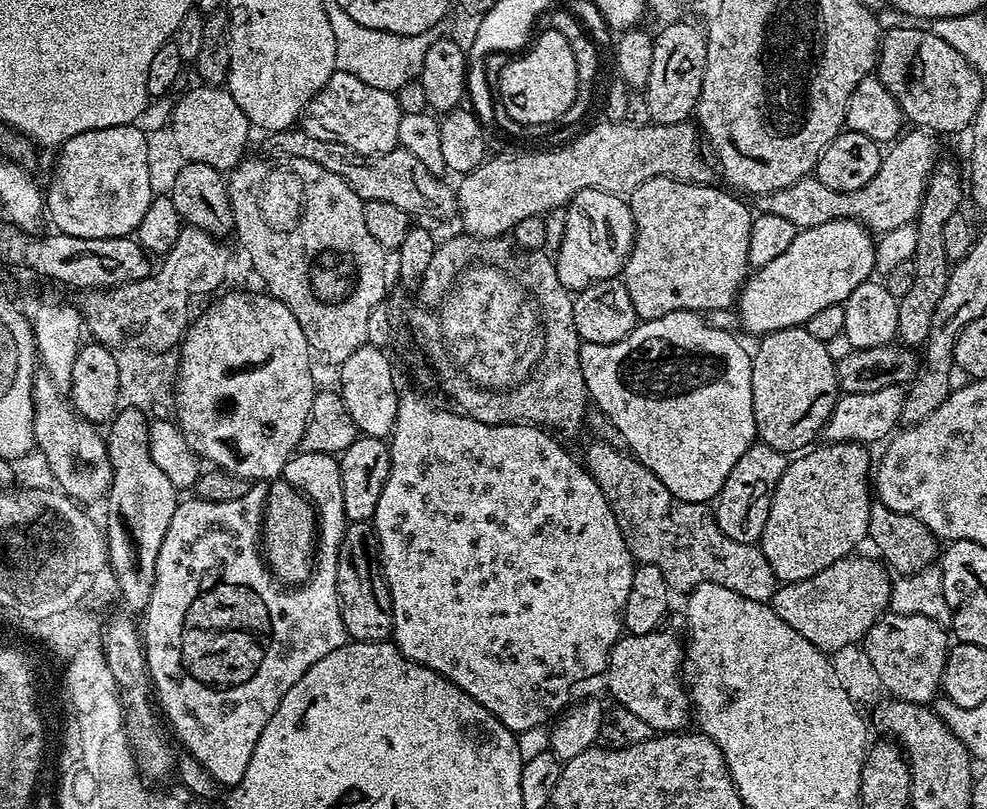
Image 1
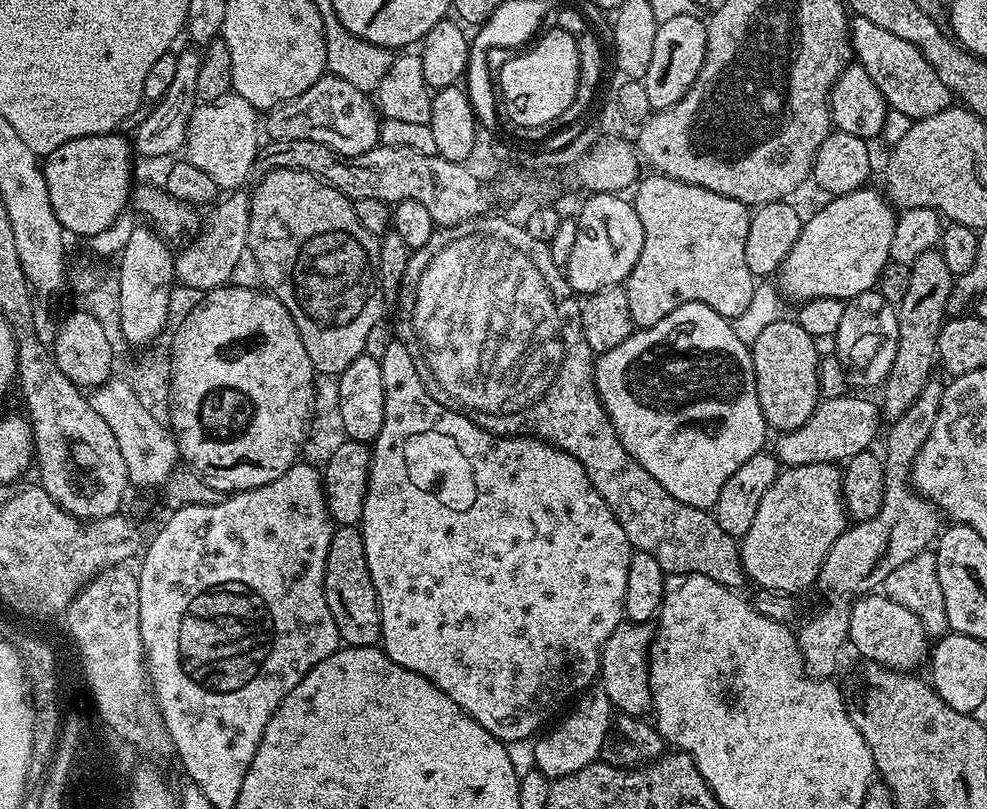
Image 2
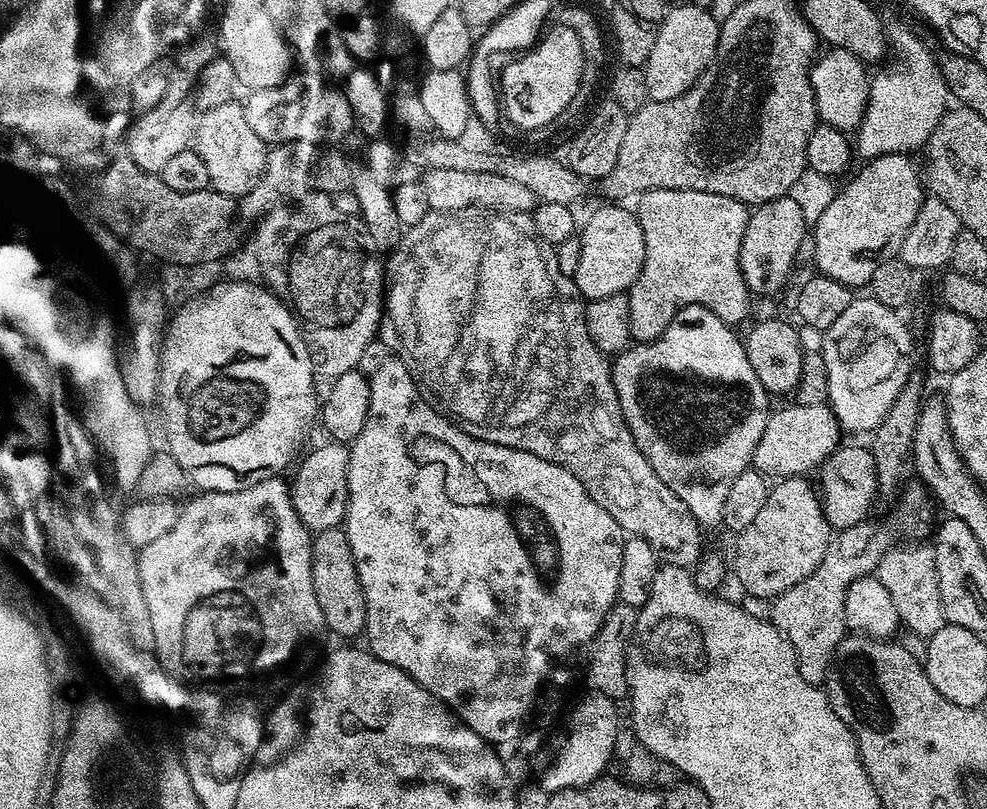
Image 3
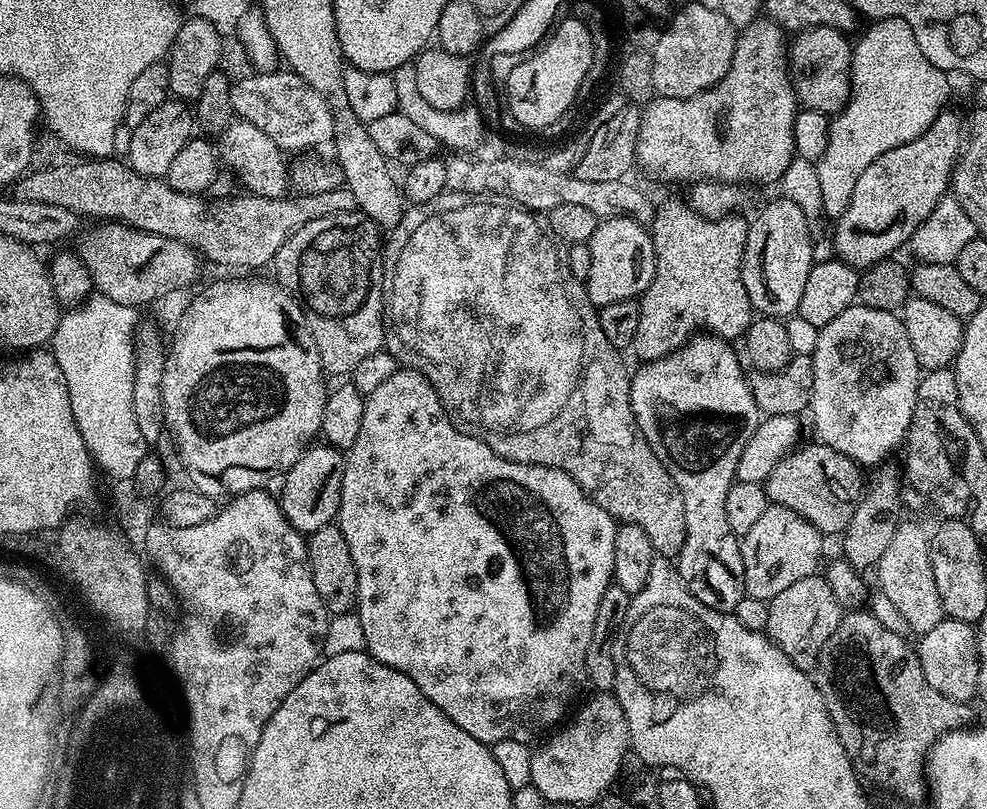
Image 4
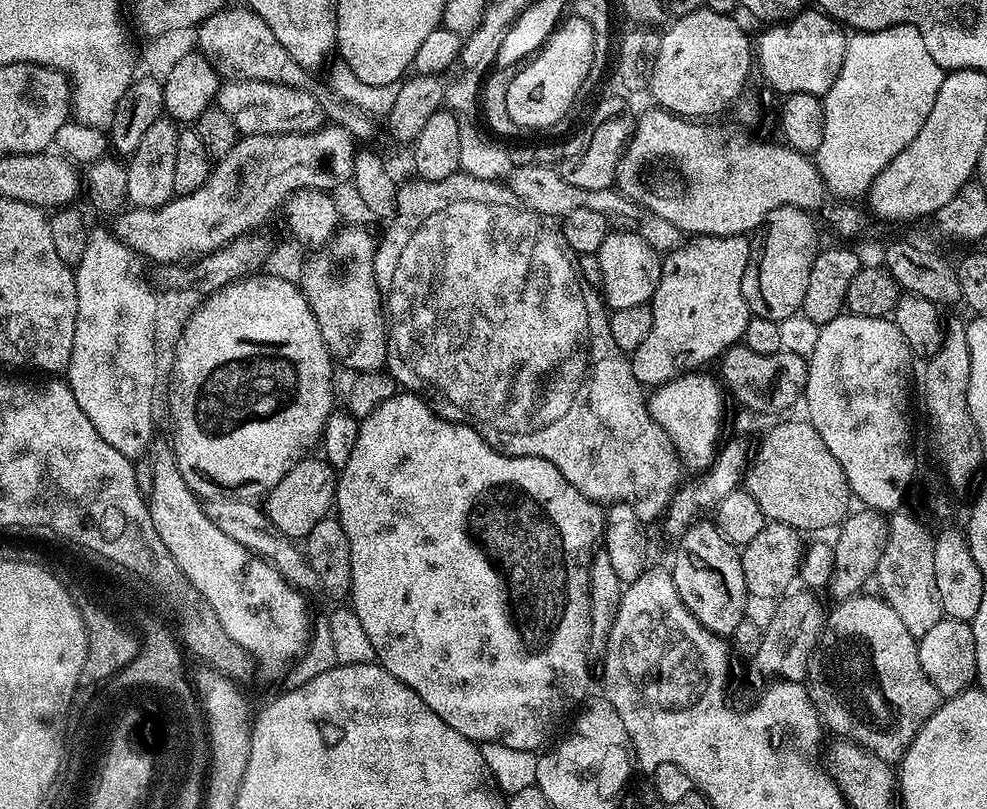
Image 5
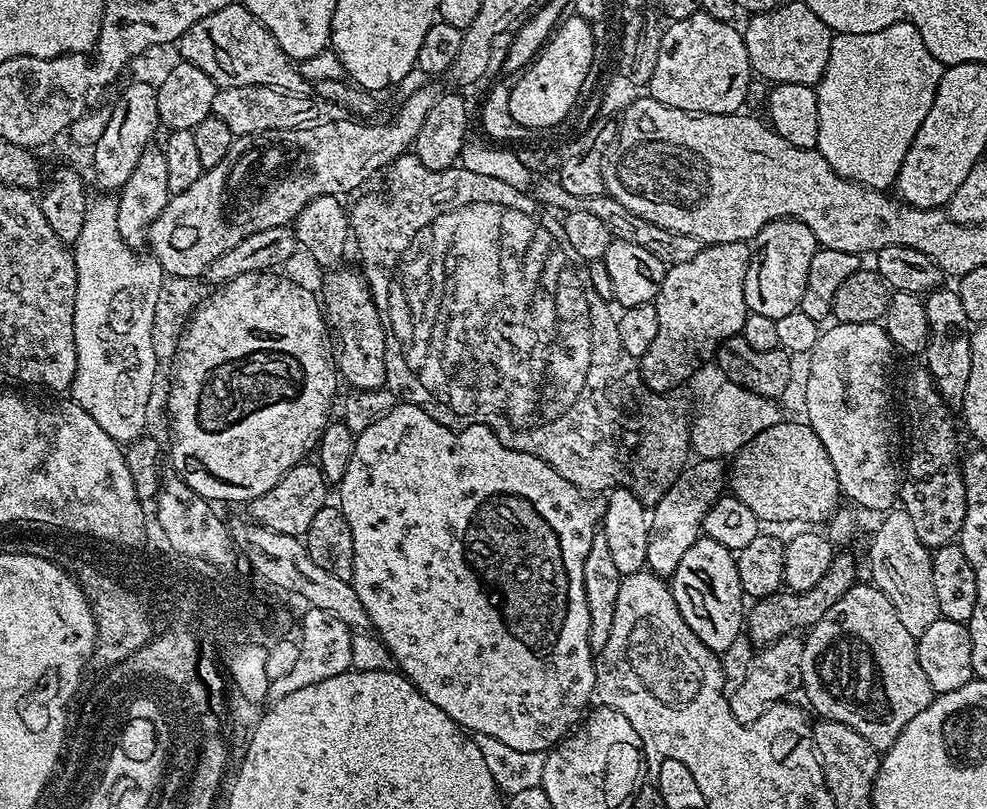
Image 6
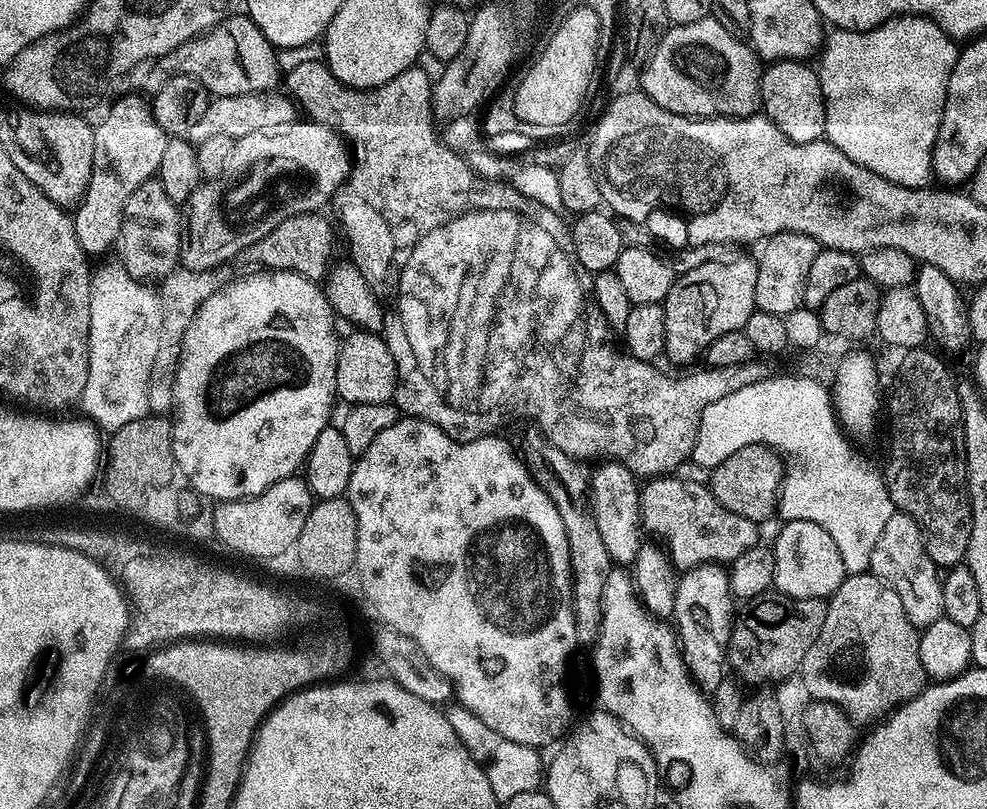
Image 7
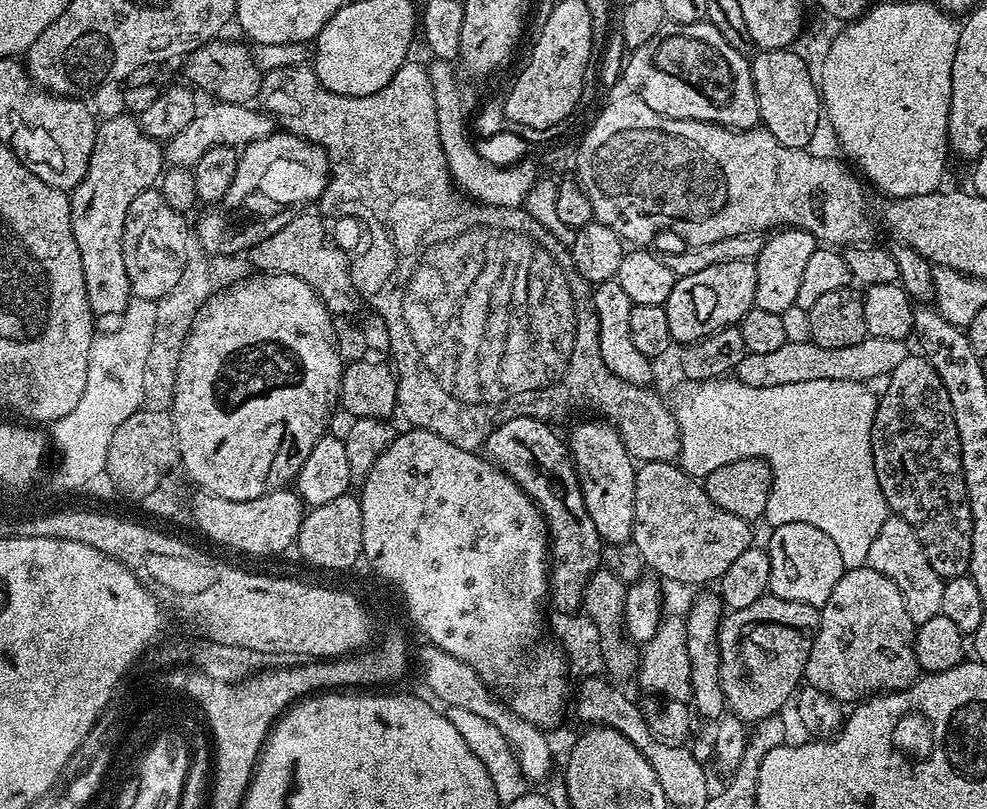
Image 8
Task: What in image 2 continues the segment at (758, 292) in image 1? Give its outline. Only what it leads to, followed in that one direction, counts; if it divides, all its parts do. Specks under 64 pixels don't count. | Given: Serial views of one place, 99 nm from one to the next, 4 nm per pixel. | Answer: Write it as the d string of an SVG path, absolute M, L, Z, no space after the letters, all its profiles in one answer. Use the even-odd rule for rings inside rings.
M865 186L850 194L831 197L827 202L829 204L822 205L809 220L807 217L801 223L798 242L794 242L790 254L780 265L778 288L789 301L803 302L814 298L850 301L856 295L873 291L880 271L890 263L890 241L894 238L898 212L883 191L875 192L872 186Z

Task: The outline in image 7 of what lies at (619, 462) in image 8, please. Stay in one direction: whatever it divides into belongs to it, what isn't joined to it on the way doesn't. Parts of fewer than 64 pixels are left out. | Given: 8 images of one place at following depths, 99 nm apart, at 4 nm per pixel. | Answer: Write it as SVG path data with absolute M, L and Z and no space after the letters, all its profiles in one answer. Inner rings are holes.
M604 466L590 476L590 507L592 517L602 534L602 542L608 547L613 565L628 566L633 563L642 543L640 518L641 485L629 468Z

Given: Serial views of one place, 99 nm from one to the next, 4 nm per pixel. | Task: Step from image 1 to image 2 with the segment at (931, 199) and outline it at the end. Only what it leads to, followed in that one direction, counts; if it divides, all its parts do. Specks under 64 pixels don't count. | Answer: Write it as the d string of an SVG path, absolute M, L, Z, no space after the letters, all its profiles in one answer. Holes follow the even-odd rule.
M936 248L926 250L926 254L918 254L918 258L910 265L910 287L906 290L906 298L902 298L902 302L896 308L898 320L897 353L894 355L893 366L882 383L882 391L884 390L882 416L885 421L893 422L902 418L902 414L906 414L906 410L910 410L910 406L914 406L918 394L922 394L922 390L928 385L928 381L933 379L932 367L935 369L938 364L936 354L938 334L942 330L946 319L953 283L952 271L946 267L946 261L942 259L942 254Z

